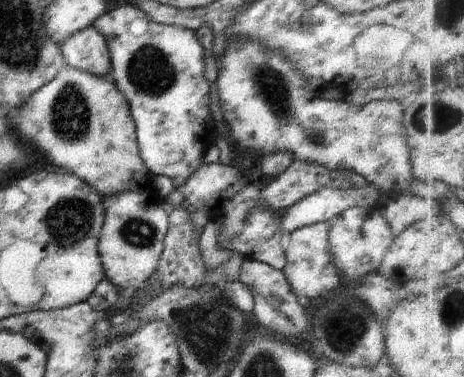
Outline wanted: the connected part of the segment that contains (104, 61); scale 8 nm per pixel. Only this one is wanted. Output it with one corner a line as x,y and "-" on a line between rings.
92,25
68,37
60,48
66,65
110,78
112,63
105,38

